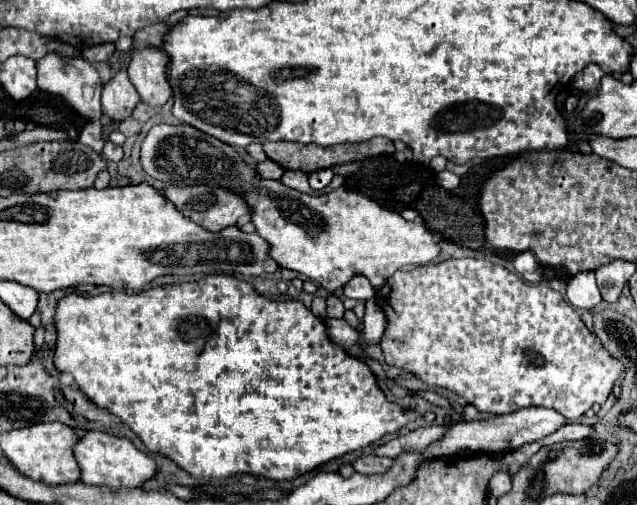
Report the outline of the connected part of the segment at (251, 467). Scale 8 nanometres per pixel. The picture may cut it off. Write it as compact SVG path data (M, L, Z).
M207 276L207 280L183 282L175 286L159 286L139 294L126 292L109 292L96 296L69 294L58 301L54 320L57 329L57 350L55 350L57 370L69 372L79 384L81 392L85 392L91 402L95 402L101 408L109 408L143 440L143 444L151 452L169 456L195 478L225 480L245 472L253 476L267 476L271 480L293 480L347 452L363 450L365 446L381 440L383 436L399 432L419 416L415 408L405 408L389 402L383 390L377 386L373 372L361 360L351 358L341 346L333 344L331 338L327 336L325 322L319 316L315 316L309 308L305 308L299 300L285 300L285 302L267 300L259 296L251 284L237 280L235 276Z

